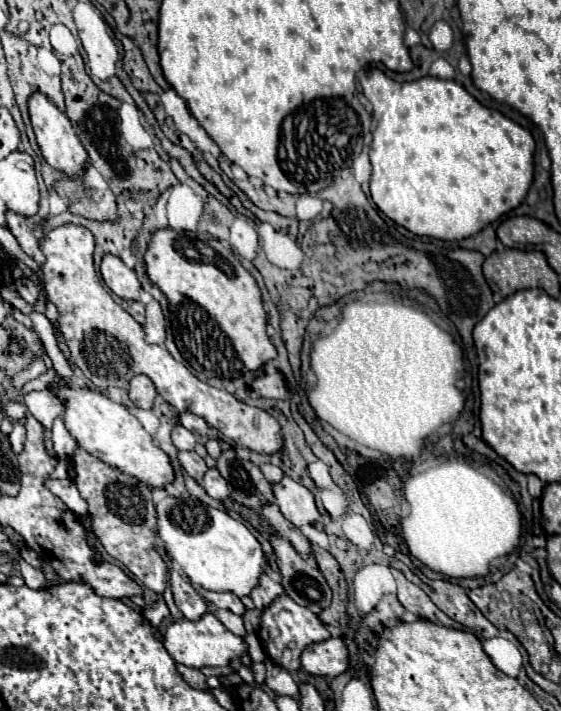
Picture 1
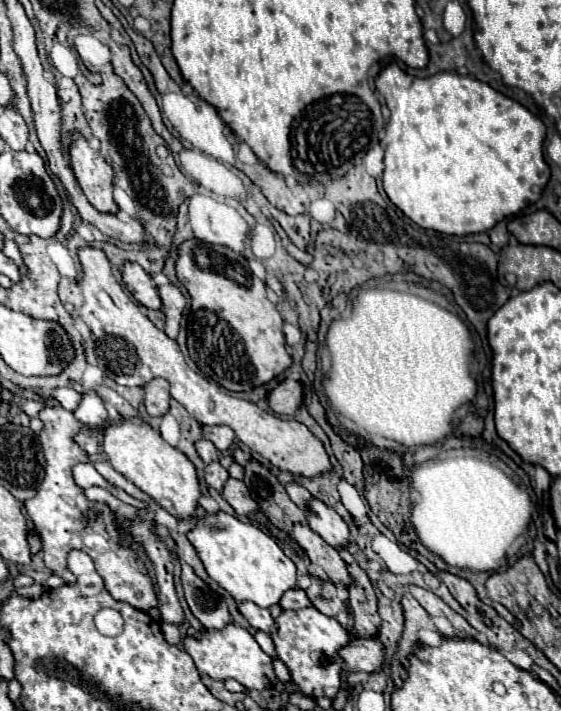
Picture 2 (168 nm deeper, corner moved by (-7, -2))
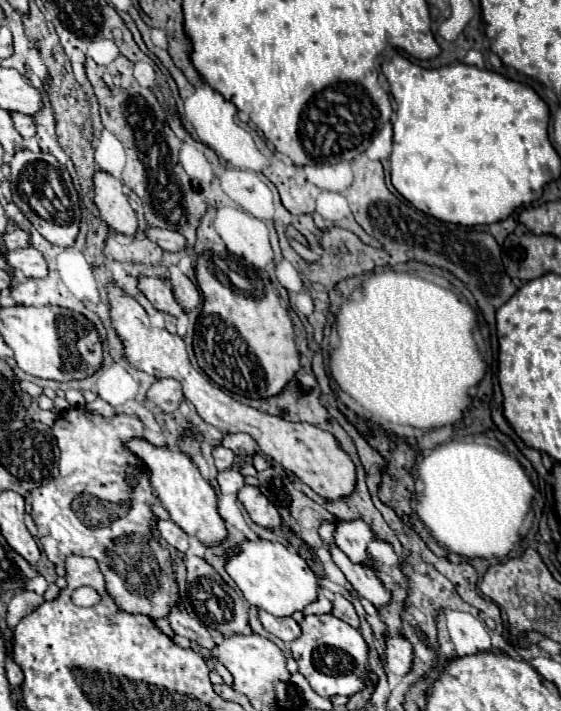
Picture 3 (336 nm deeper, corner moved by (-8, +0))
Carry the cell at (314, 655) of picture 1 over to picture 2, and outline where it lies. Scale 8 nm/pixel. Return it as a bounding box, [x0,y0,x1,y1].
[338,637,382,671]

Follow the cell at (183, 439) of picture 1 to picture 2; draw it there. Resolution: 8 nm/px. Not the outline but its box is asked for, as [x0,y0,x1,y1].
[196,439,218,463]

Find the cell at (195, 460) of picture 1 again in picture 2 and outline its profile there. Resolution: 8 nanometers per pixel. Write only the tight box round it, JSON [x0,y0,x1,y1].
[204,461,228,491]

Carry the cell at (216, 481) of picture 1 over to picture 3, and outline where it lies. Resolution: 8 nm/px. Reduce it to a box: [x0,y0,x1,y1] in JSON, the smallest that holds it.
[239,485,281,529]

